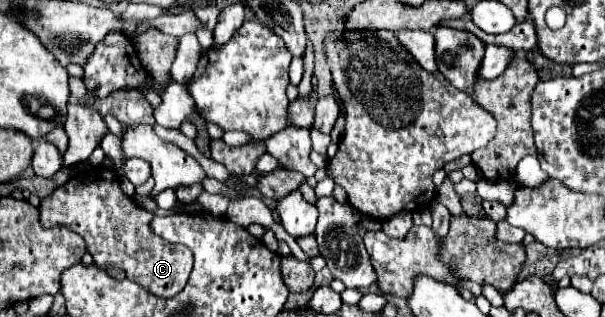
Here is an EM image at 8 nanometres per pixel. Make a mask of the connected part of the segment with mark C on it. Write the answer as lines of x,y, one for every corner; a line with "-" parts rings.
94,168
88,176
82,176
82,180
70,178
40,204
42,226
66,226
80,234
98,268
120,268
126,272
126,278
152,290
152,294
170,298
188,282
192,252
182,244
170,244
158,238
150,228
152,218
152,212
144,210
122,192
120,178
110,168

